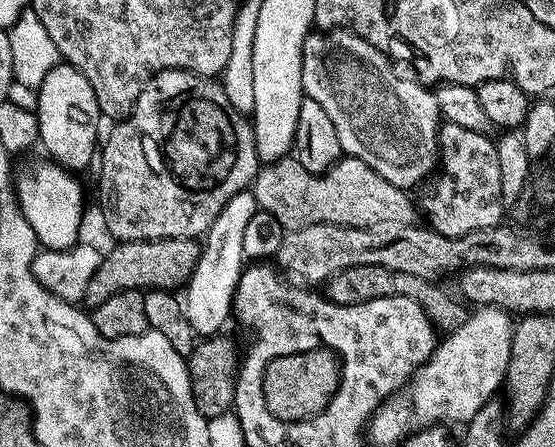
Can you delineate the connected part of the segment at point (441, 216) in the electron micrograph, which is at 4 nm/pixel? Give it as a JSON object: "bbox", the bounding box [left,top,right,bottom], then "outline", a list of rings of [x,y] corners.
{"bbox":[424,122,506,238],"outline":[[[444,122],[438,137],[440,153],[436,183],[429,188],[424,198],[427,225],[450,238],[501,225],[505,221],[506,203],[502,196],[502,176],[498,169],[495,141],[488,134],[479,134],[453,122]]]}

